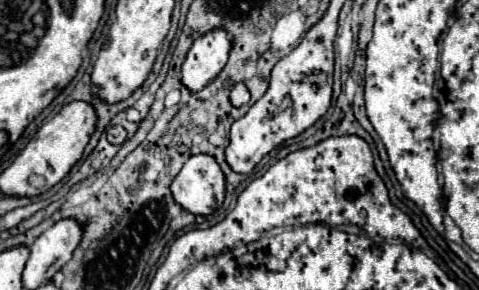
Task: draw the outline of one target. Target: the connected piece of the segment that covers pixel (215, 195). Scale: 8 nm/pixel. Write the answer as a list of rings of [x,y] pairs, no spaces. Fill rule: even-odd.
[[[191,155],[171,183],[173,199],[193,215],[209,215],[225,199],[225,175],[211,155]]]

